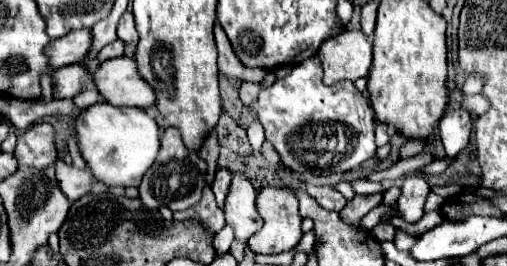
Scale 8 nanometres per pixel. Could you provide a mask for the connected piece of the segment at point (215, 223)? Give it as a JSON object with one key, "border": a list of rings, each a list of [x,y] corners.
{"border":[[[206,186],[202,190],[202,198],[198,204],[194,204],[188,210],[176,212],[174,214],[176,220],[188,220],[188,218],[196,218],[204,224],[204,228],[208,228],[208,232],[218,232],[224,226],[224,212],[216,206],[216,200],[212,196],[212,188]]]}

